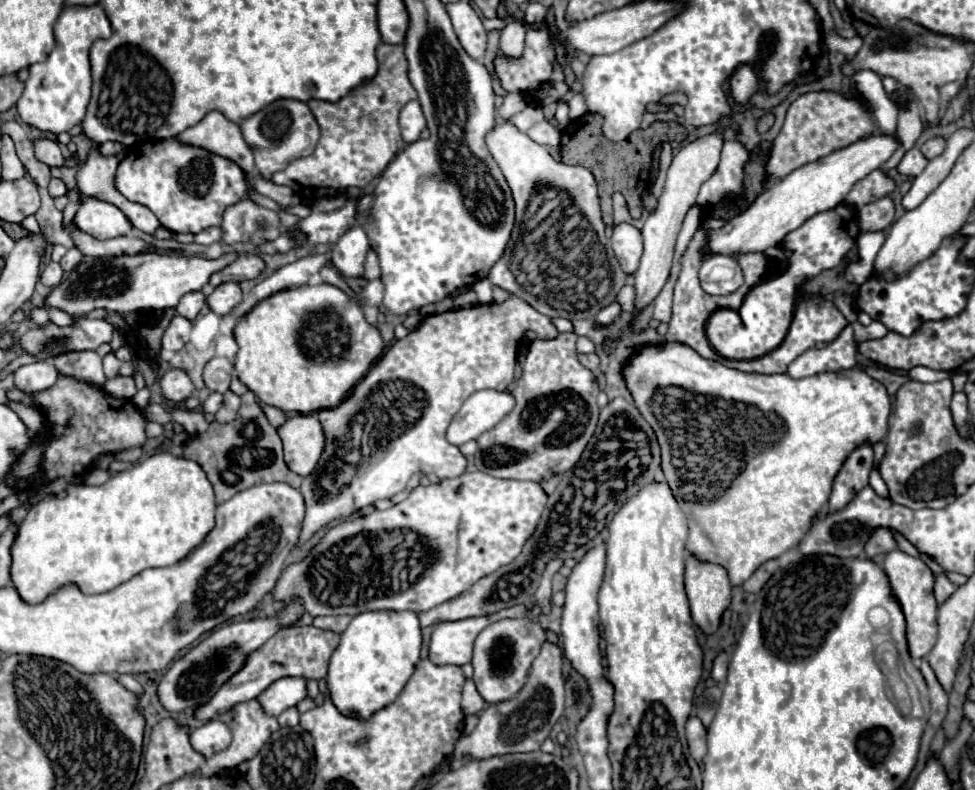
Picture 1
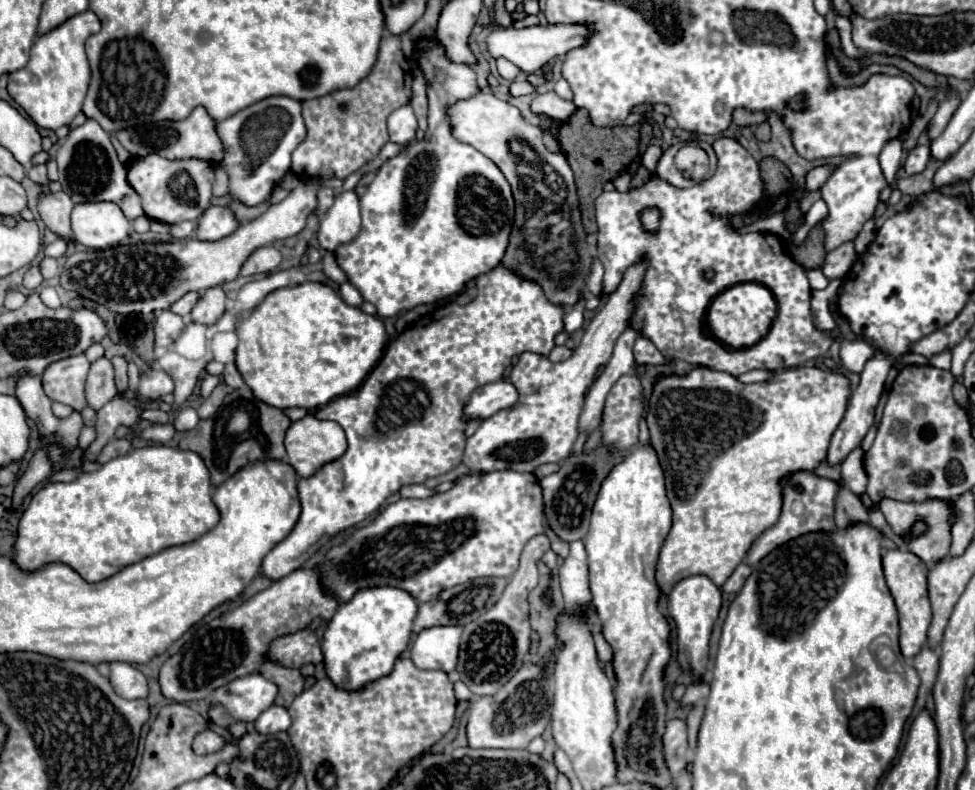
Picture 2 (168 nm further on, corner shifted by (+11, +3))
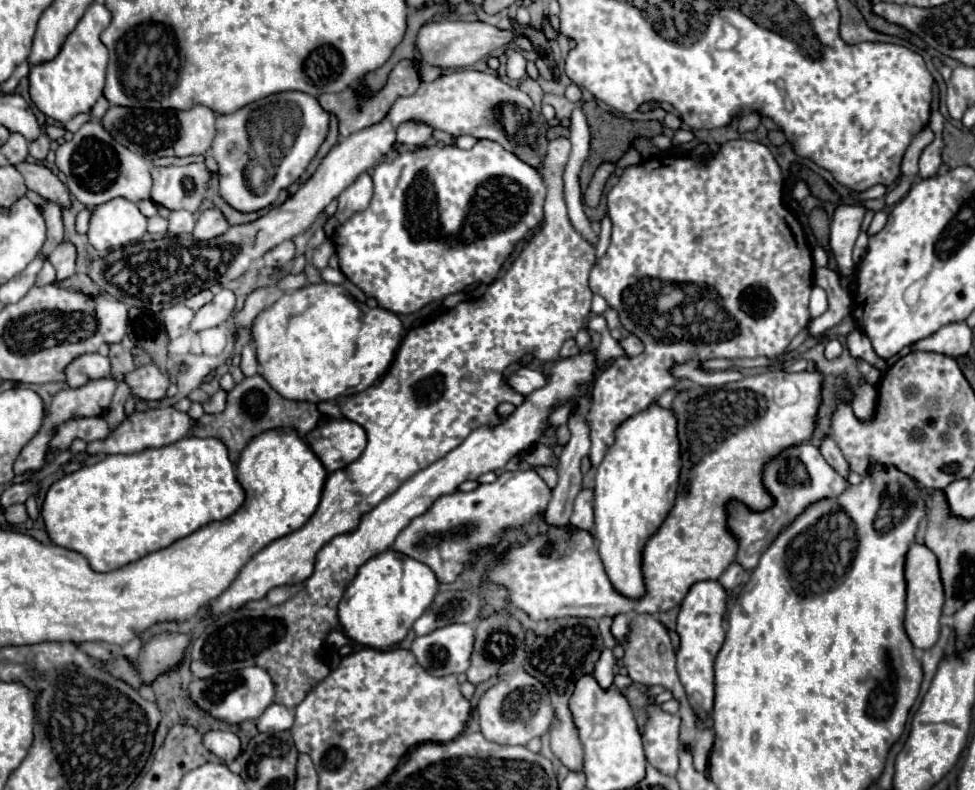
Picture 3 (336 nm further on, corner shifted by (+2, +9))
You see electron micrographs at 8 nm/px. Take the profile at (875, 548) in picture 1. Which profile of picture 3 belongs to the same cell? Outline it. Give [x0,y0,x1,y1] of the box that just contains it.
[819,437,849,477]

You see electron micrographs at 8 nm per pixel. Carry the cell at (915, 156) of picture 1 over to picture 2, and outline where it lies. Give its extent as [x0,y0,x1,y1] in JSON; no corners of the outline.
[904,145,930,175]

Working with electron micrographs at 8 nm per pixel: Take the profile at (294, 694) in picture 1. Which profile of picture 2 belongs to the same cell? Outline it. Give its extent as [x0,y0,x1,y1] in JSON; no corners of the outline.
[212,673,278,721]

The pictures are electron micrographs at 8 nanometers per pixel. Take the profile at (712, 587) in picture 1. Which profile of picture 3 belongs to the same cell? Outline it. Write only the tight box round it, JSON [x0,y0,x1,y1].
[677,581,727,721]

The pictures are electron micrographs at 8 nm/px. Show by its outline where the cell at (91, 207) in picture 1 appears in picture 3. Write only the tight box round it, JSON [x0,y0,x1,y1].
[89,199,147,251]

